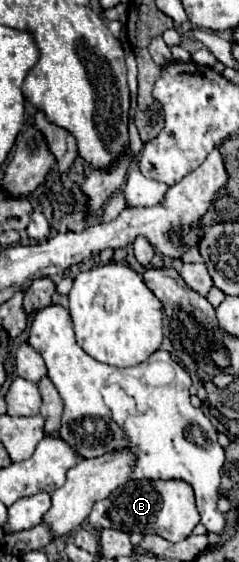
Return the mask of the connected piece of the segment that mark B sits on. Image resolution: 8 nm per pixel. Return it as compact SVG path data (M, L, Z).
M130 480L106 500L96 502L88 520L94 530L114 528L126 534L136 532L146 536L150 534L150 528L152 528L152 532L162 536L164 540L182 542L186 536L192 534L194 526L200 522L200 514L198 514L190 484L182 480L168 480L168 482L160 480L160 488L152 480Z

